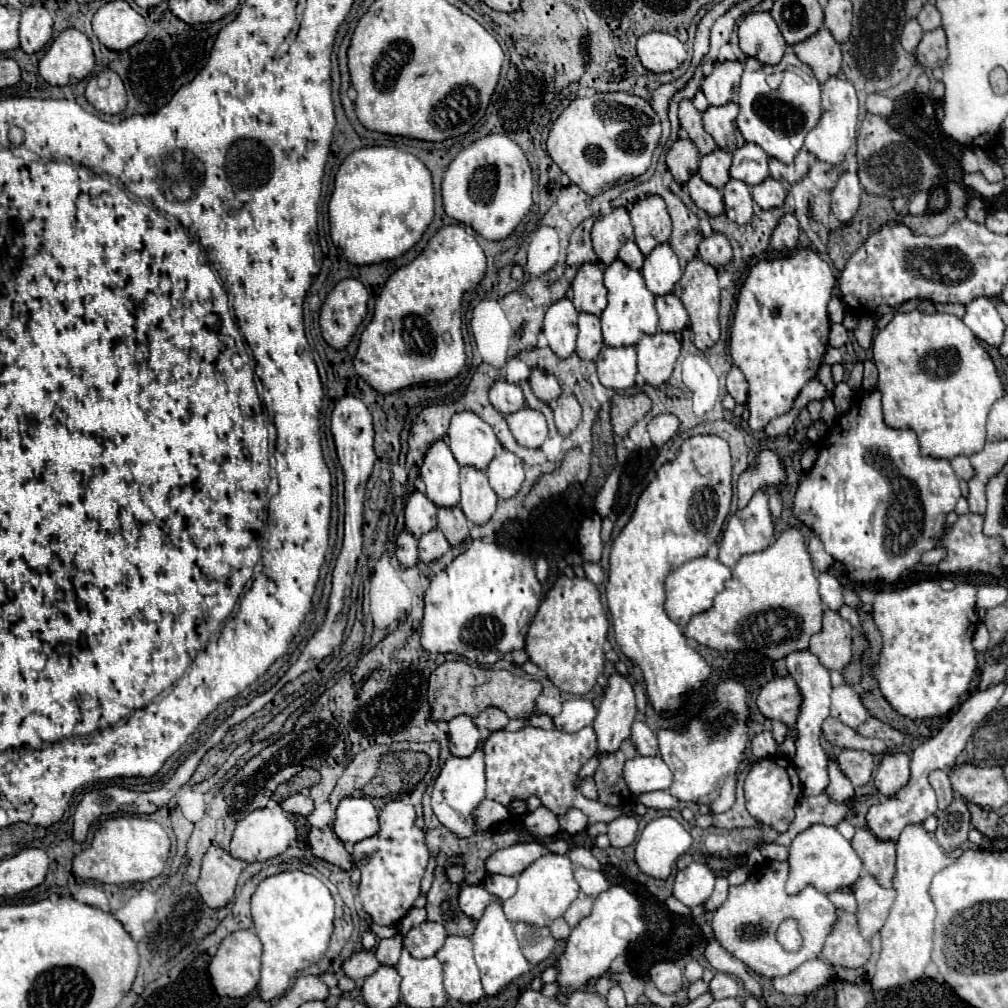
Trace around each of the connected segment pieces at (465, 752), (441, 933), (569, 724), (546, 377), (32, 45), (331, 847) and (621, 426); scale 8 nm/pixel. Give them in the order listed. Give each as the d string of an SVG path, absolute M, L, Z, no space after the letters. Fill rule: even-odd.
M456 716L448 722L452 756L472 756L480 744L480 730L468 716Z
M422 922L420 926L414 926L408 936L404 938L404 948L408 948L408 952L414 958L428 958L434 956L446 940L448 932L444 930L442 924L436 922Z
M572 698L564 702L562 712L554 718L554 726L564 732L578 732L584 726L590 726L594 722L596 708L590 700L584 698Z
M534 368L532 370L530 386L532 386L534 394L544 404L550 404L552 400L556 400L562 394L562 388L560 388L560 382L556 380L556 376L552 376L552 374L548 374L546 370L540 370L540 368Z
M30 6L22 12L20 20L20 48L26 54L38 52L52 38L52 16L46 8Z
M326 826L326 828L312 828L310 830L310 848L314 852L314 856L342 868L342 870L350 870L350 854L346 852L344 844L338 840L338 836Z
M616 394L612 398L612 428L618 436L626 436L628 430L642 420L652 408L652 402L646 394L636 394L636 396L620 396Z

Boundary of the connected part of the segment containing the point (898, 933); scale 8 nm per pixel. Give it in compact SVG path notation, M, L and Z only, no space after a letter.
M912 824L902 830L896 840L896 900L890 908L886 924L882 928L882 950L876 962L876 974L870 980L874 990L888 990L908 982L916 982L924 976L924 968L932 954L932 932L934 932L934 904L928 894L932 876L944 866L952 864L952 858L936 844L934 836L924 830L922 824Z

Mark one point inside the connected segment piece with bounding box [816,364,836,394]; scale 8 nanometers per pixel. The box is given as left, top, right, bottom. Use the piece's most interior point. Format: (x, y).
(824, 376)

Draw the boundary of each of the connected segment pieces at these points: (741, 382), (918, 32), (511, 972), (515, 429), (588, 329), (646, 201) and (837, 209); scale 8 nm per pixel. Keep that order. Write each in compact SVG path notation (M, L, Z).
M732 366L732 370L729 371L726 388L728 394L736 400L736 404L744 404L748 400L748 382L738 366Z
M910 20L910 22L906 22L904 32L902 32L902 36L900 36L902 48L908 50L908 52L914 52L916 46L918 46L918 42L920 42L920 38L922 38L922 34L924 34L924 30L920 28L918 20Z
M490 904L482 918L478 920L476 928L474 928L474 934L472 934L472 942L474 942L474 958L476 958L476 964L480 968L480 976L482 976L482 984L484 984L484 992L488 996L496 996L502 988L506 988L512 980L516 980L518 976L522 976L524 972L530 970L530 964L526 962L520 946L518 946L518 940L516 940L516 934L514 934L514 928L512 924L506 920L504 912L502 912L502 906L500 904Z
M522 408L514 414L508 414L506 422L516 442L524 448L540 448L548 436L544 416L532 408Z
M580 314L578 316L576 354L582 360L596 360L602 346L604 346L604 340L602 340L602 332L600 332L600 318L594 314Z
M646 196L638 200L630 210L630 218L634 226L634 242L644 256L648 256L648 252L652 252L658 244L670 240L672 222L660 196Z
M844 172L832 192L832 212L840 224L850 224L860 208L860 182L856 174Z

